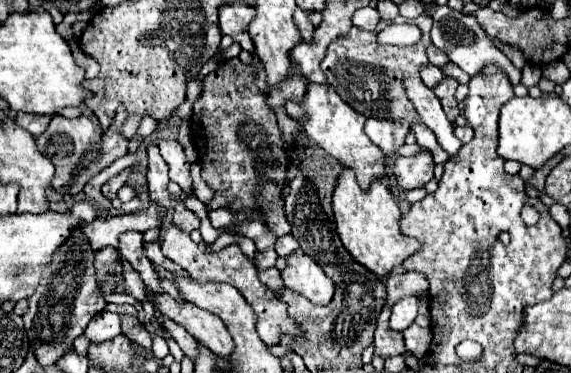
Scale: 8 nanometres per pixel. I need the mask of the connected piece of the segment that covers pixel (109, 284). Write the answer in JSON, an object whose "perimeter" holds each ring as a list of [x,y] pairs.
{"perimeter":[[[105,247],[101,251],[99,261],[95,257],[95,267],[97,267],[97,277],[103,289],[113,289],[117,285],[121,285],[123,279],[123,263],[115,251],[115,247]]]}

